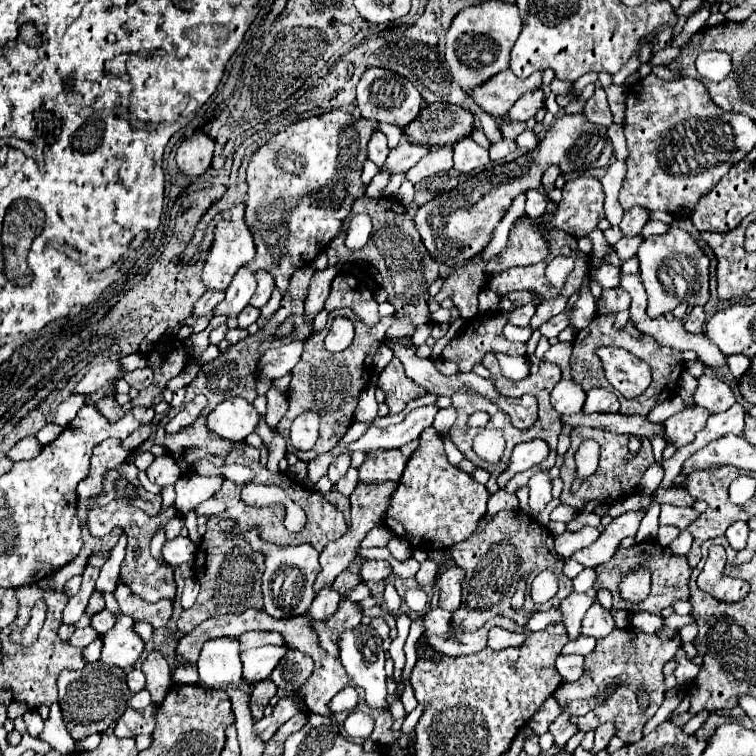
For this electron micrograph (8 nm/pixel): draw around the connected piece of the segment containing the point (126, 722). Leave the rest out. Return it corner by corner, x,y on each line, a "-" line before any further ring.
149,705
143,711
127,709
123,717
117,721
115,727
115,737
137,737
137,735
149,735
155,729
155,719
153,719
155,705

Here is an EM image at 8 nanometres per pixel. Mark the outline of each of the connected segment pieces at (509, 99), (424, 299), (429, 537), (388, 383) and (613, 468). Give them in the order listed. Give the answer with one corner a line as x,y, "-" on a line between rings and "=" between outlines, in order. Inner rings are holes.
501,71
499,75
487,79
487,83
473,87
469,91
469,101
495,117
503,117
523,93
533,91
537,87
541,87
539,71
529,75
527,79
521,79
511,71
=
359,197
353,203
351,213
367,213
373,221
373,235
369,243
359,249
359,251
349,251
343,245
343,233
339,233
329,245
329,265
337,263
357,263
365,271
371,273
371,277
377,281
381,289
387,291
387,301
391,305
413,305
413,323
417,327
431,323
431,313
429,313
429,287
431,283
439,277
439,263
431,259
427,249
421,243
419,233
415,231
413,225
413,215
417,211
417,205
403,205
395,199
389,197
379,197
379,199
369,199
369,197
=
427,427
421,435
419,449
409,457
403,477
391,495
383,525
393,535
407,539
411,545
427,553
447,549
459,541
465,541
475,531
477,521
487,511
487,497
489,491
485,485
479,485
469,473
447,461
441,435
437,429
=
393,357
391,363
381,371
377,387
387,397
389,415
401,413
411,399
417,399
427,393
423,387
419,387
417,383
411,383
411,379
407,379
405,369
397,357
=
575,427
571,431
571,447
565,453
565,465
561,467
561,479
563,479
563,491
561,491
561,503
567,503
579,512
591,513
599,504
613,503
615,501
615,491
633,491
639,485
641,475
645,473
645,469
655,463
653,451
651,451
651,441
639,437
641,441
641,449
637,453
631,453
627,449
629,445
629,437
627,435
615,435
603,429
593,429
593,427
-
587,439
593,439
599,443
601,447
601,459
599,459
599,467
597,471
587,477
577,491
571,491
575,479
577,479
577,467
575,467
575,451
579,449
579,445

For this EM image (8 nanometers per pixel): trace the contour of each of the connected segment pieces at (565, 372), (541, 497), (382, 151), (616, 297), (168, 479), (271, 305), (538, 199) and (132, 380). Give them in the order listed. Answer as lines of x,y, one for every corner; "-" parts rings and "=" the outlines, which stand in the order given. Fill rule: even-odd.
558,342
552,345
545,353
544,357
540,361
537,360
537,363
539,364
542,361
557,361
562,371
562,378
572,379
570,366
572,349
573,346
571,343
=
539,471
529,479
529,517
537,517
551,501
551,481
547,471
=
375,131
375,135
371,135
369,139
369,159
381,167
385,157
389,153
389,147
387,147
387,137
381,133
381,131
=
623,287
603,289
597,313
618,313
630,307
631,297
=
165,455
165,457
157,457
151,463
151,467
147,469
147,475
151,483
165,487
165,485
173,485
181,477
181,467
173,461
173,457
=
275,287
275,291
273,291
271,299
269,299
269,301
267,301
267,305
261,309
261,315
263,315
263,317
273,315
273,313
279,309
279,301
281,301
281,291
=
527,191
527,203
525,203
525,215
531,219
537,219
545,213
545,195
537,191
=
137,369
137,371
131,371
131,373
126,373
124,375
124,380
135,387
135,389
147,389
153,381
151,381
151,369

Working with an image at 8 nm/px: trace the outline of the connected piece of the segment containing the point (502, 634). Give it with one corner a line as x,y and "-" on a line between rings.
493,627
489,631
489,647
491,649
505,649
505,647
519,647
525,641
523,633
509,633
505,629

